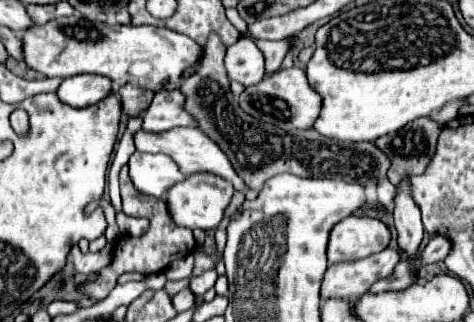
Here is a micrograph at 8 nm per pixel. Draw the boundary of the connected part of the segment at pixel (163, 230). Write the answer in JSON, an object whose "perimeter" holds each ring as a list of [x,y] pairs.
{"perimeter":[[[124,165],[120,171],[120,193],[122,193],[122,211],[132,217],[146,217],[150,221],[150,227],[141,237],[121,236],[120,240],[116,242],[110,265],[106,269],[102,269],[92,281],[86,281],[76,287],[78,293],[82,293],[94,301],[102,301],[116,287],[116,281],[122,273],[132,273],[132,271],[138,271],[142,275],[158,273],[158,271],[166,269],[174,259],[192,253],[192,249],[196,247],[192,231],[186,227],[178,227],[172,221],[168,207],[162,199],[148,197],[148,201],[144,201],[144,195],[134,189],[130,175],[128,175],[128,165]]]}

